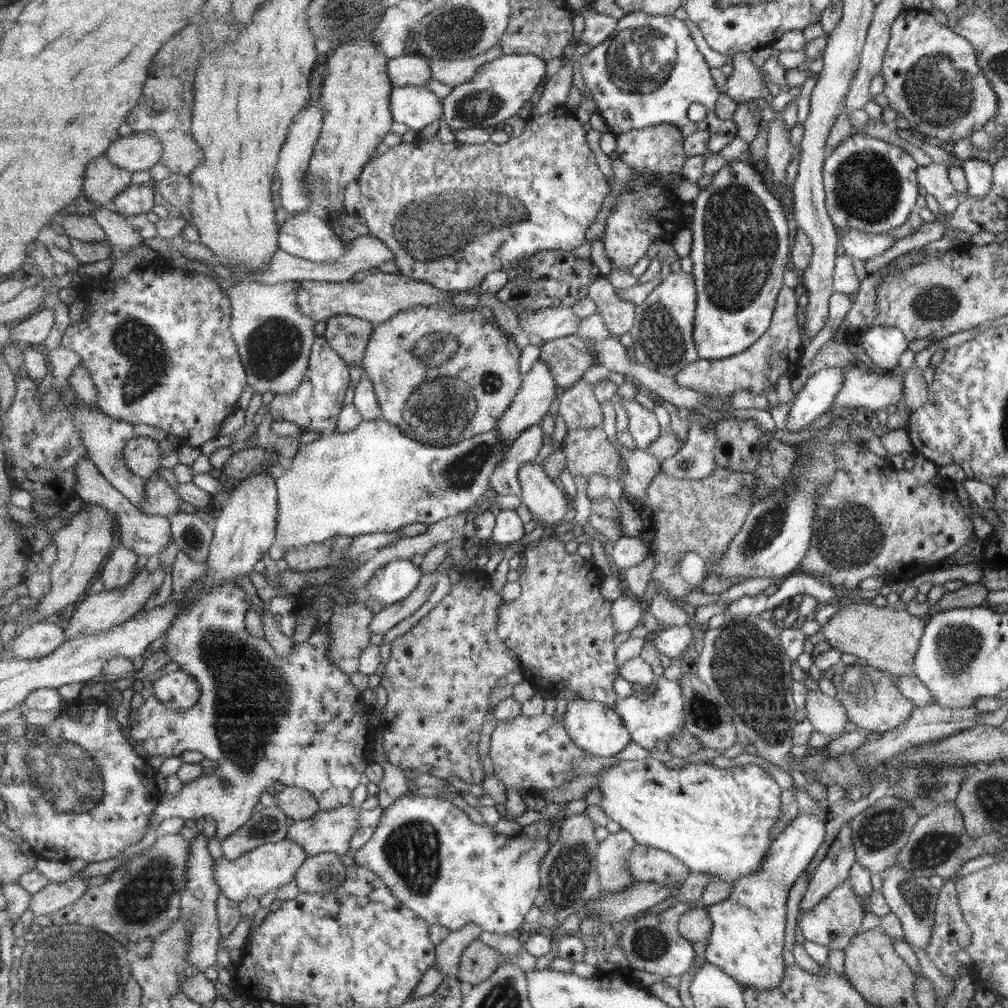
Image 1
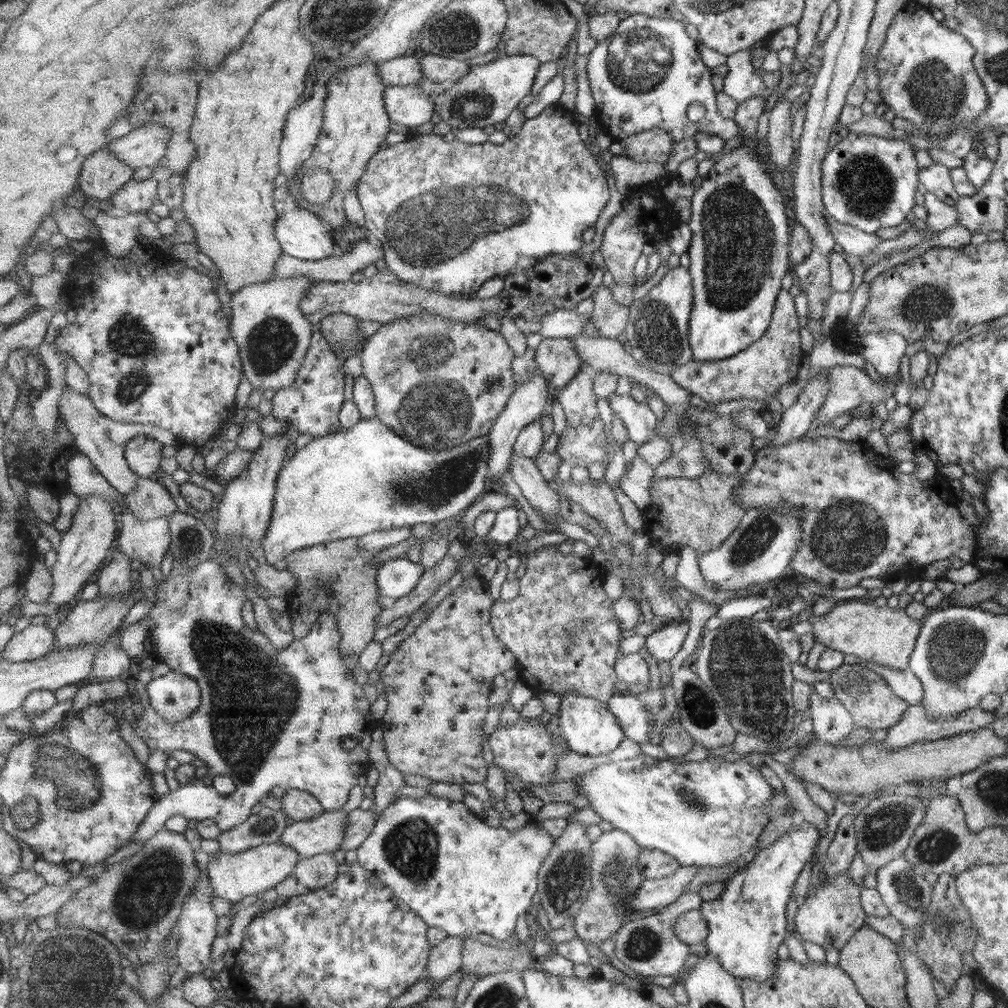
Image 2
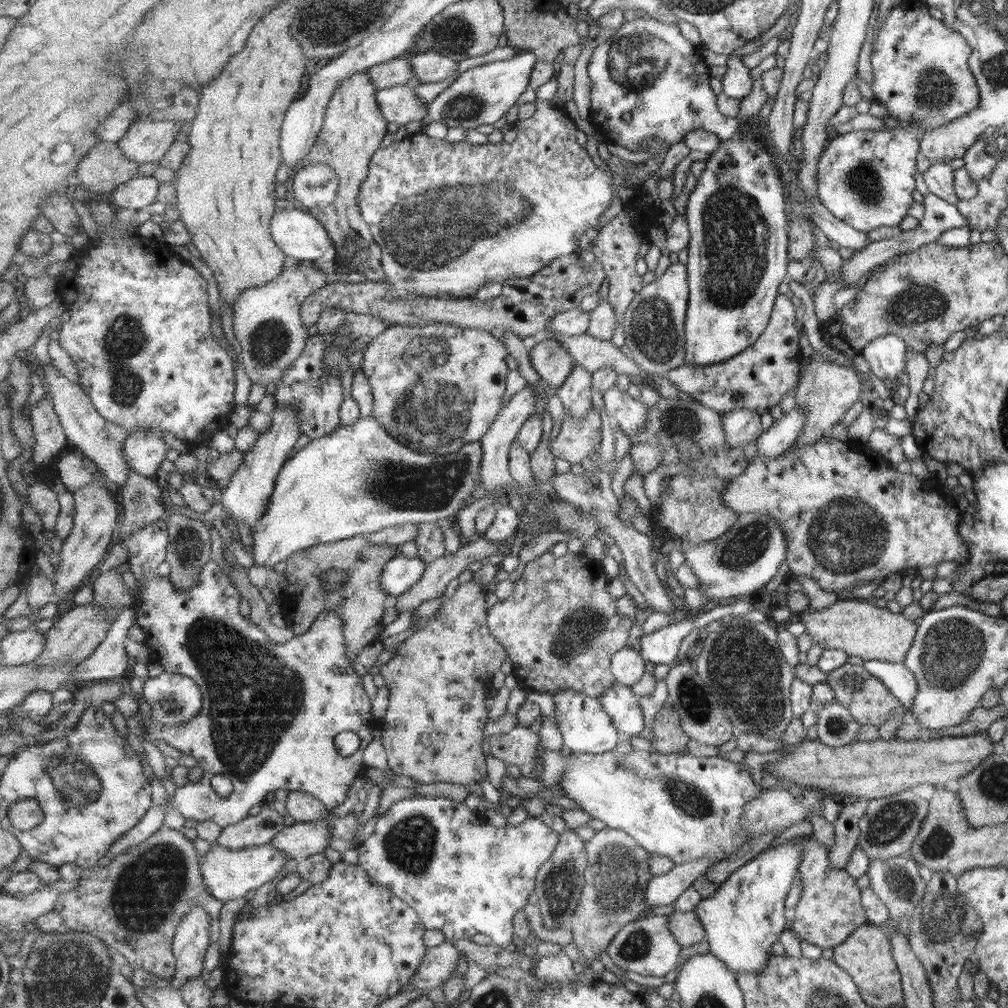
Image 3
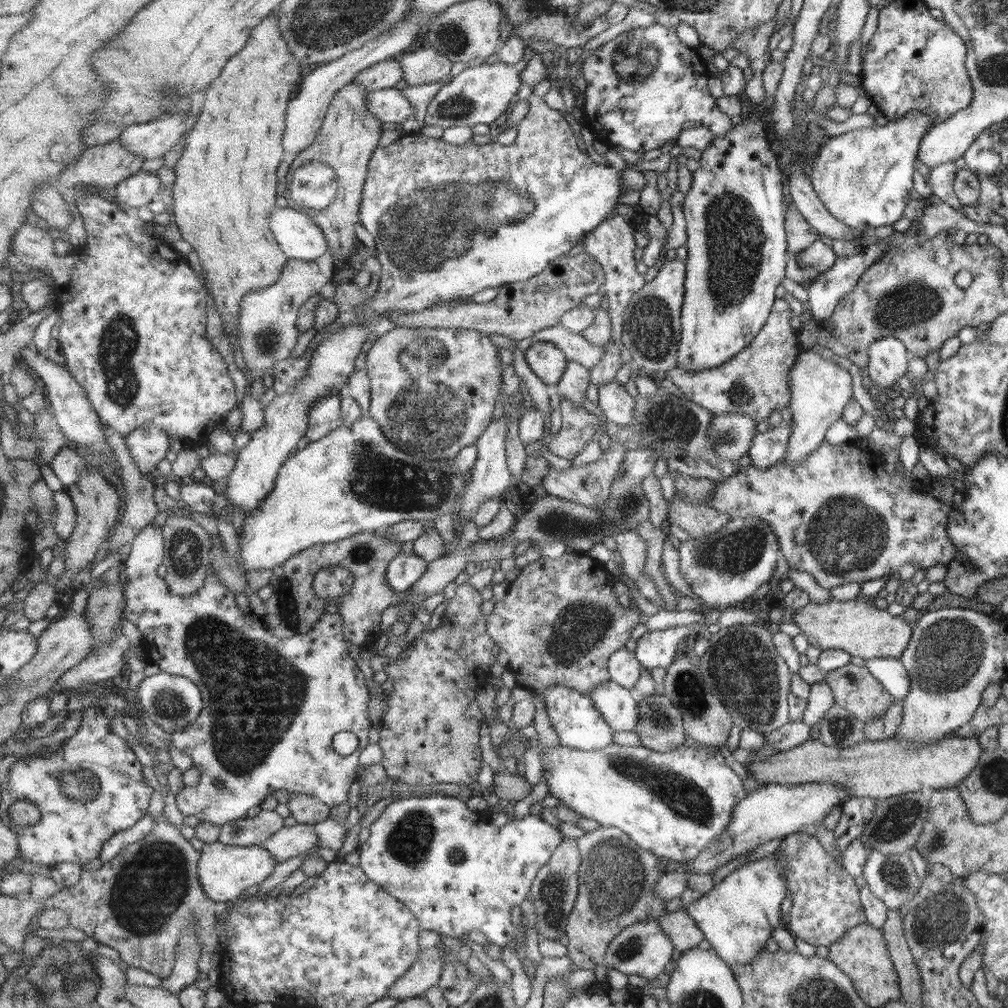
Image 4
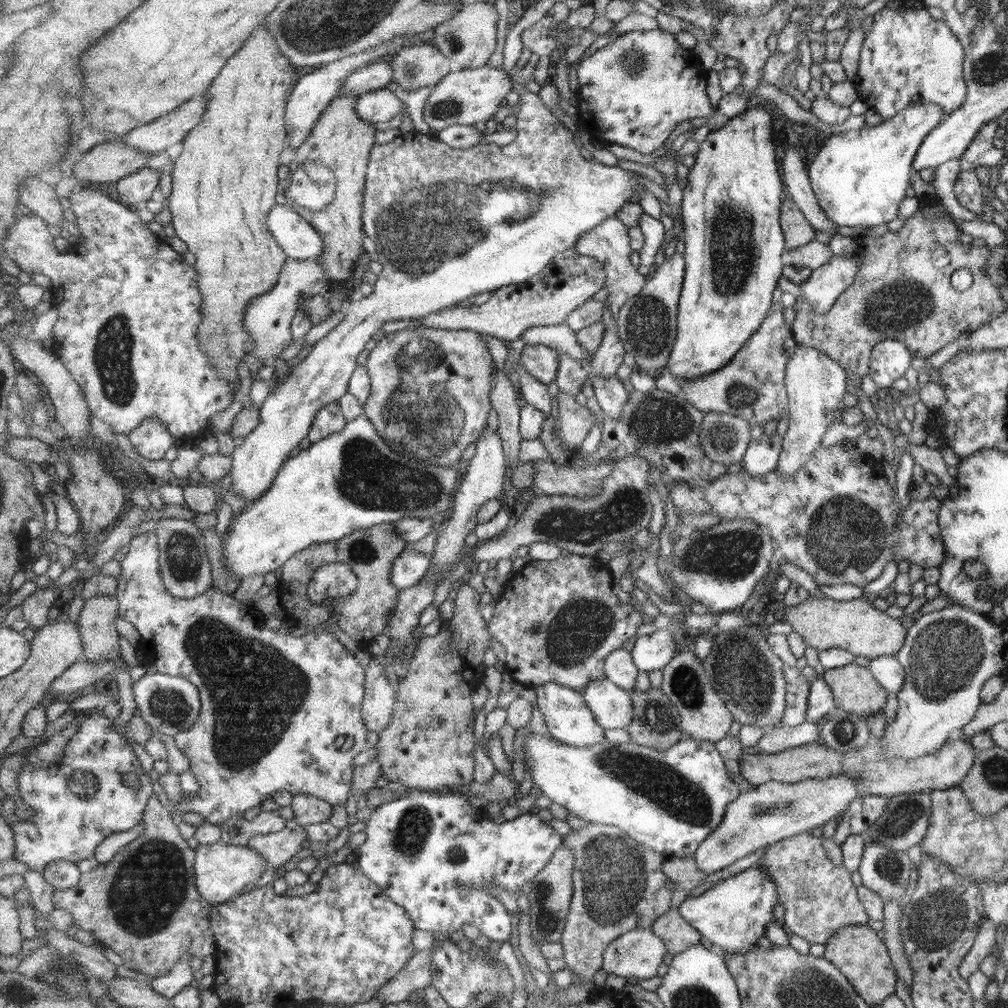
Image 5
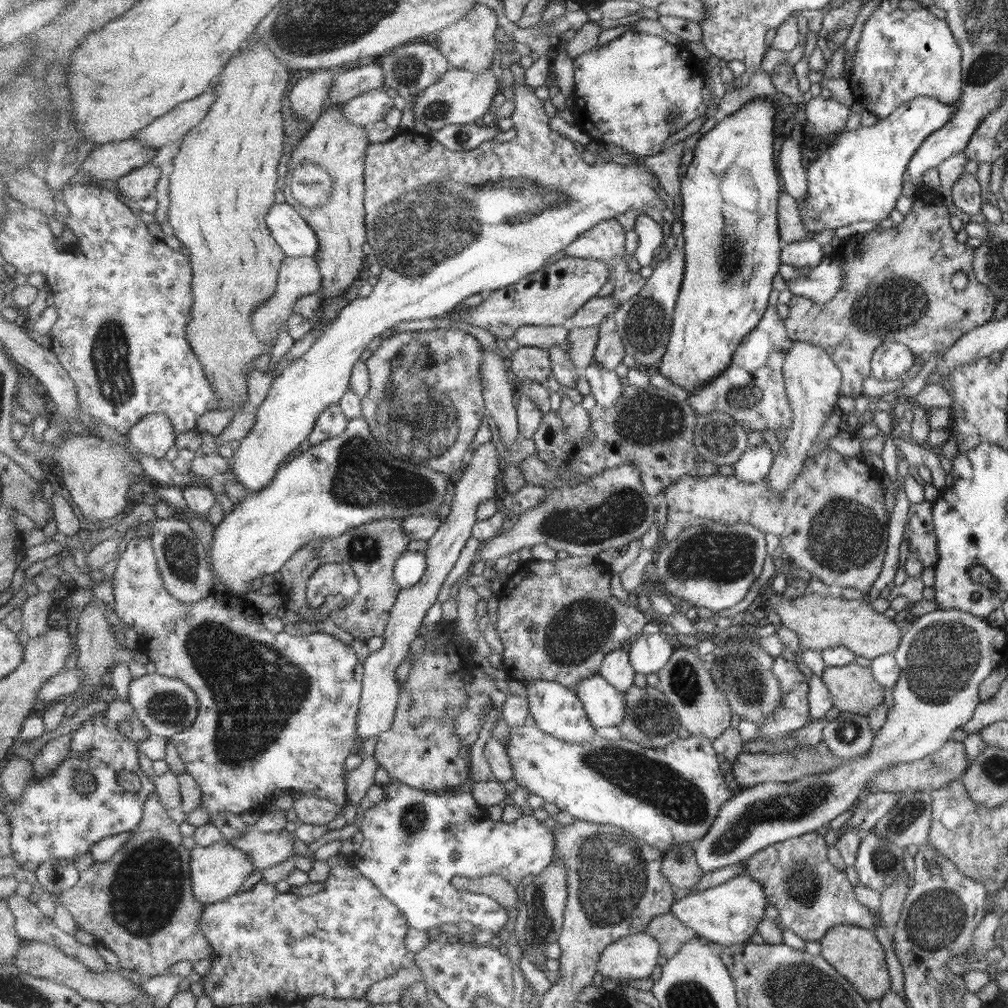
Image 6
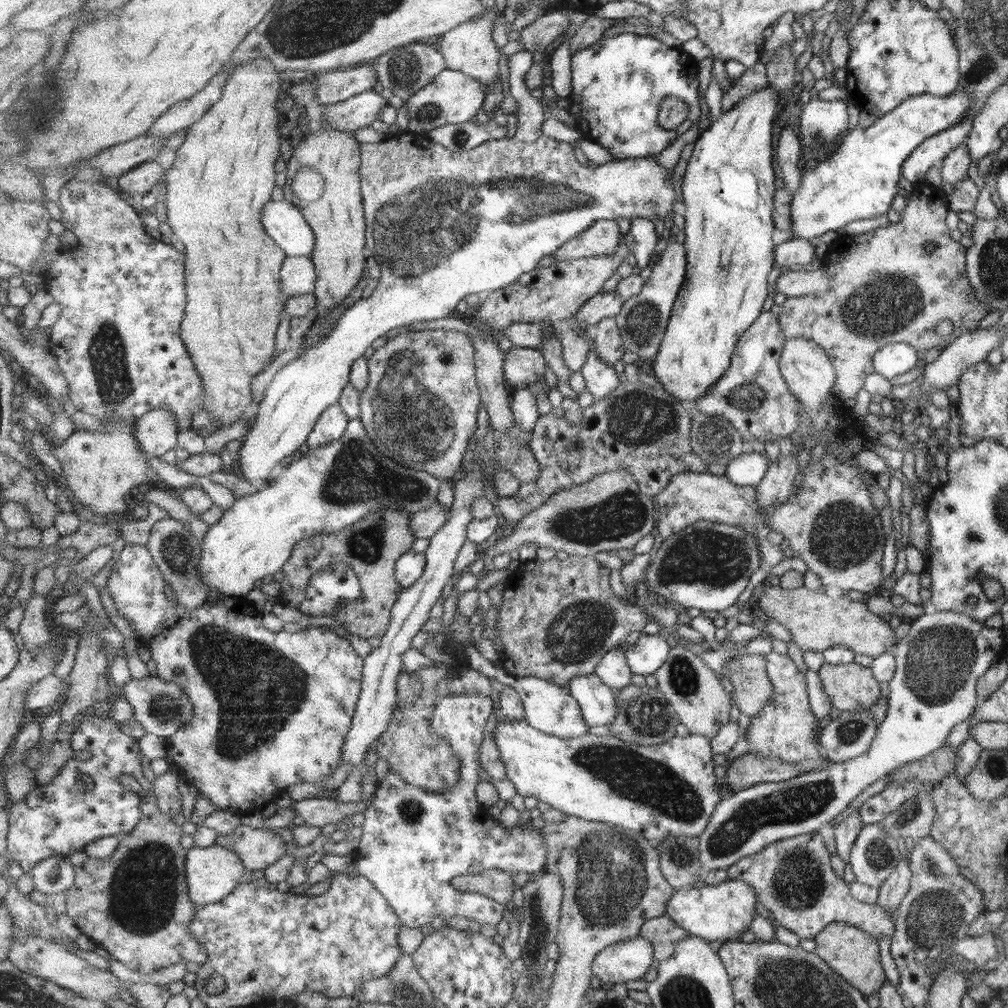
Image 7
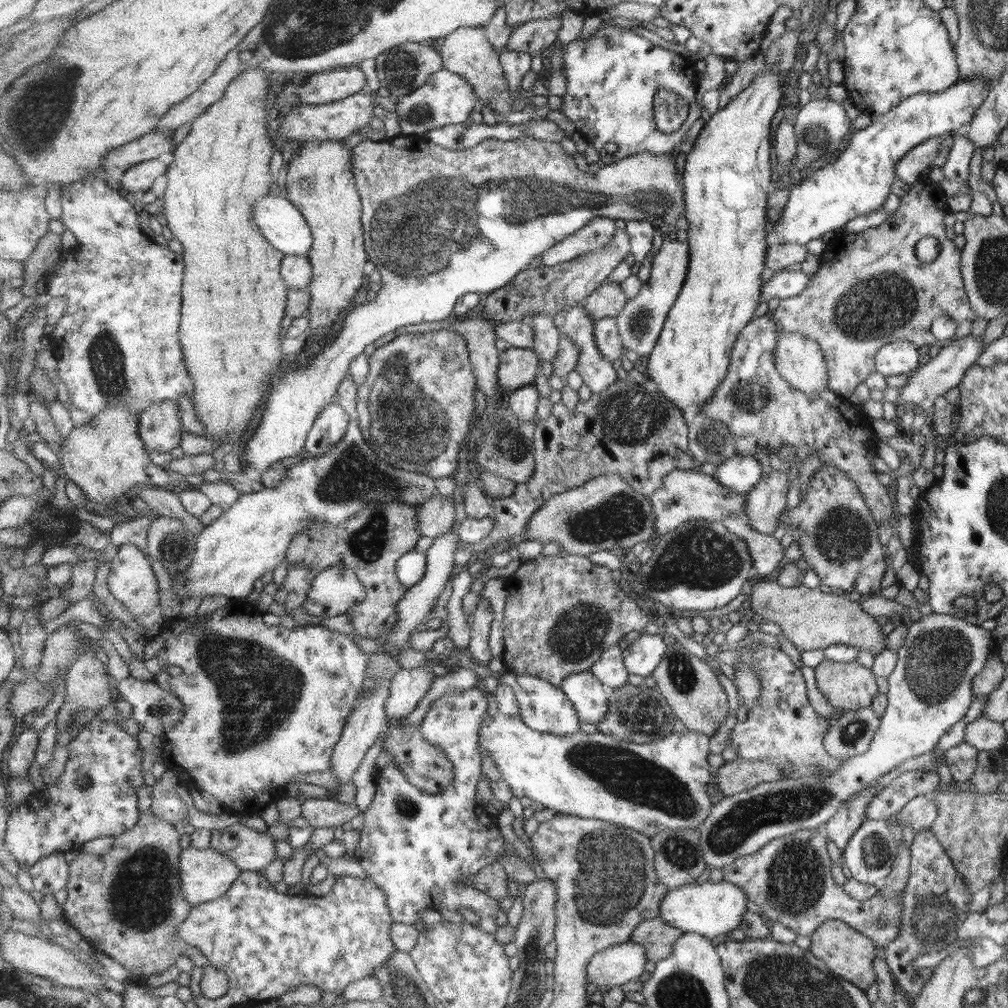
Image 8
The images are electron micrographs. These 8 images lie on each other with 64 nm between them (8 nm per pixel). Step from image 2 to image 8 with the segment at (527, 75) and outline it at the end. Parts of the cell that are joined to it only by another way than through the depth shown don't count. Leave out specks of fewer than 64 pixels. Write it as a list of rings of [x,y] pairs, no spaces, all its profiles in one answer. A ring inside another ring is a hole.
[[[445,68],[431,74],[430,80],[409,96],[398,98],[395,112],[403,135],[424,135],[430,130],[470,120],[477,106],[477,91],[462,74]]]

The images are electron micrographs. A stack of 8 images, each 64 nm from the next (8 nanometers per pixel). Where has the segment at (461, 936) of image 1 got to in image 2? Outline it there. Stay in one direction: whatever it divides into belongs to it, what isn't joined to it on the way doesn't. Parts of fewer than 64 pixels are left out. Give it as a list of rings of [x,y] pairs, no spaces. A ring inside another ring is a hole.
[[[451,936],[431,950],[429,964],[427,964],[427,978],[432,978],[436,989],[454,972],[462,969],[463,948],[465,948],[465,938],[469,936]]]

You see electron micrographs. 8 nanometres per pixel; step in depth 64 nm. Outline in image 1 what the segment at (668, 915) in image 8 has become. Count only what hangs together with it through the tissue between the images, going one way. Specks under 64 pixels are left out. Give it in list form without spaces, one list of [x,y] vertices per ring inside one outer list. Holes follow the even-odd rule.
[[[817,802],[818,807],[824,812],[823,815],[813,813],[801,813],[795,819],[789,821],[783,829],[774,836],[773,843],[768,849],[762,868],[749,877],[739,878],[732,884],[731,895],[724,902],[703,906],[712,920],[710,936],[705,940],[703,958],[705,961],[718,967],[730,978],[733,978],[742,991],[752,989],[763,992],[777,989],[784,978],[786,968],[781,957],[783,952],[783,928],[786,924],[786,898],[790,887],[795,880],[805,871],[810,860],[815,856],[817,849],[824,842],[825,821],[827,809],[823,802]]]

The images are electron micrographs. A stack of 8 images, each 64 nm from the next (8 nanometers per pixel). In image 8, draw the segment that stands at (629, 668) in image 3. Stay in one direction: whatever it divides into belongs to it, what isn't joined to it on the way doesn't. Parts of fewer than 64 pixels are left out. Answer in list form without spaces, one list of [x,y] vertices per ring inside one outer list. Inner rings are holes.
[[[618,646],[607,648],[603,656],[593,664],[591,672],[605,683],[608,689],[619,688],[628,683],[630,675],[625,666],[623,652]]]

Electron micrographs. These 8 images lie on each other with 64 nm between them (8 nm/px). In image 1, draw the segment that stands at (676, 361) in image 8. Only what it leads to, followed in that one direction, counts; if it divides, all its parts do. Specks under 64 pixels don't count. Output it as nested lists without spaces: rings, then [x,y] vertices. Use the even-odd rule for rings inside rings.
[[[745,160],[738,161],[737,163],[727,161],[725,167],[721,168],[719,172],[715,172],[715,174],[711,176],[709,184],[705,185],[703,190],[700,190],[699,195],[694,200],[694,214],[690,226],[694,234],[694,241],[690,258],[693,263],[692,274],[694,275],[698,298],[694,339],[695,345],[697,345],[699,350],[700,359],[719,360],[733,357],[750,349],[750,346],[766,332],[767,327],[770,324],[774,302],[782,285],[781,276],[783,275],[783,271],[786,270],[785,263],[787,262],[787,254],[789,254],[789,246],[787,246],[789,240],[787,240],[788,230],[787,225],[785,224],[785,217],[783,216],[783,212],[781,212],[779,200],[774,198],[767,190],[761,176],[759,176],[759,172],[757,172],[751,164],[752,163],[747,163]]]

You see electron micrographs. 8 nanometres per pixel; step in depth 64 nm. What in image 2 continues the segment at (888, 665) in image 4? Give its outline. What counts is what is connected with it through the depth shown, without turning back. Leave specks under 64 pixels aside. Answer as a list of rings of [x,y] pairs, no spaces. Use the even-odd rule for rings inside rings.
[[[869,661],[866,662],[865,667],[883,677],[889,689],[908,705],[919,705],[919,702],[921,702],[923,687],[921,687],[919,679],[908,668],[895,670],[895,668],[879,666],[879,664]]]

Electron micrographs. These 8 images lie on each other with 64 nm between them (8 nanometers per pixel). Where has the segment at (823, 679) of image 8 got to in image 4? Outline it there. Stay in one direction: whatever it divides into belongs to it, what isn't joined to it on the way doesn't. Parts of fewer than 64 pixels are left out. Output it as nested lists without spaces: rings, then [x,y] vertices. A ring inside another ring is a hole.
[[[847,663],[823,673],[823,682],[832,692],[835,704],[855,716],[861,723],[881,719],[893,697],[873,678],[868,670]]]

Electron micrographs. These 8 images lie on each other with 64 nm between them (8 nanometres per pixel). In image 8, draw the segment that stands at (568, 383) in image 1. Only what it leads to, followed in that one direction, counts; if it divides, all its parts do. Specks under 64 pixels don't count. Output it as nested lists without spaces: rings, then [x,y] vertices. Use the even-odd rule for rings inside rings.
[[[510,347],[501,355],[500,386],[504,393],[531,386],[541,369],[540,356],[529,348]]]

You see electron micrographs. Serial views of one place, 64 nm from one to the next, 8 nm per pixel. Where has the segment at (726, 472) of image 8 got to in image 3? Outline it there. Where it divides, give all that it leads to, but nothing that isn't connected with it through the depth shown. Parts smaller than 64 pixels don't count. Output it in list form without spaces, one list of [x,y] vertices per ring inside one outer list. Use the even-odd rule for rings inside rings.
[[[791,408],[787,414],[773,421],[772,426],[765,430],[757,439],[757,455],[777,457],[785,449],[793,446],[801,435],[805,423],[804,414],[800,408]]]

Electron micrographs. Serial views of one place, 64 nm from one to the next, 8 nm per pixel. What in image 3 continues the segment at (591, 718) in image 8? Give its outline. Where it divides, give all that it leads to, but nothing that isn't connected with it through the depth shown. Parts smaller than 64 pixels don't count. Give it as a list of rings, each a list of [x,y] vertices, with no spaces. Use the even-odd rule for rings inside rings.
[[[615,682],[600,699],[603,709],[611,715],[621,734],[627,737],[639,736],[645,730],[645,714],[639,704],[639,696],[631,687]]]

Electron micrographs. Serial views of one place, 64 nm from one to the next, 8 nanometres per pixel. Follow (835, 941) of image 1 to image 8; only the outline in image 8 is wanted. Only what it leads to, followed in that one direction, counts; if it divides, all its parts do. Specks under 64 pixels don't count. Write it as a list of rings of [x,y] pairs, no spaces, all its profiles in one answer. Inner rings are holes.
[[[815,829],[801,830],[800,832],[775,838],[764,845],[758,853],[737,857],[731,865],[722,867],[723,881],[742,888],[748,896],[748,901],[758,905],[761,916],[766,921],[775,922],[792,930],[796,935],[809,936],[817,926],[829,920],[839,920],[845,925],[867,935],[873,941],[875,948],[887,946],[899,931],[900,897],[891,901],[880,898],[879,889],[870,899],[857,901],[851,899],[841,886],[832,880],[830,875],[831,862],[826,852],[826,839],[822,838]]]

